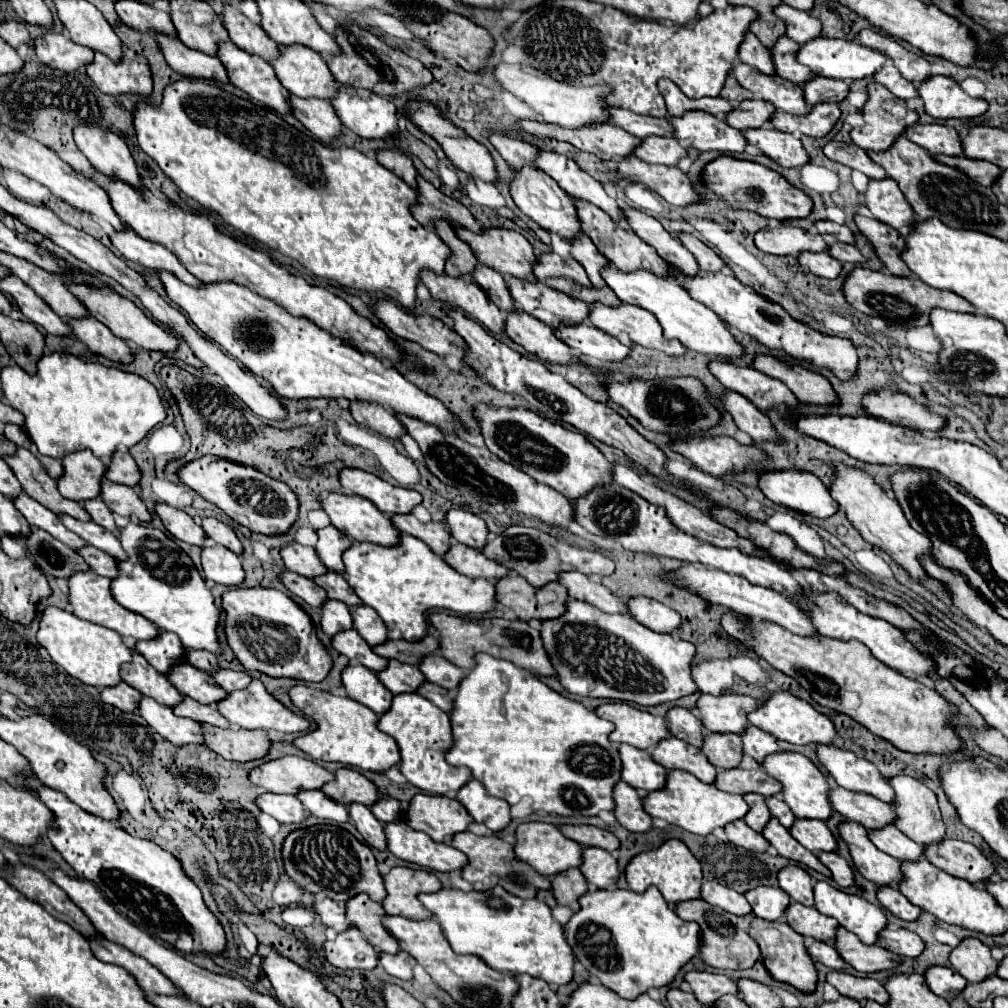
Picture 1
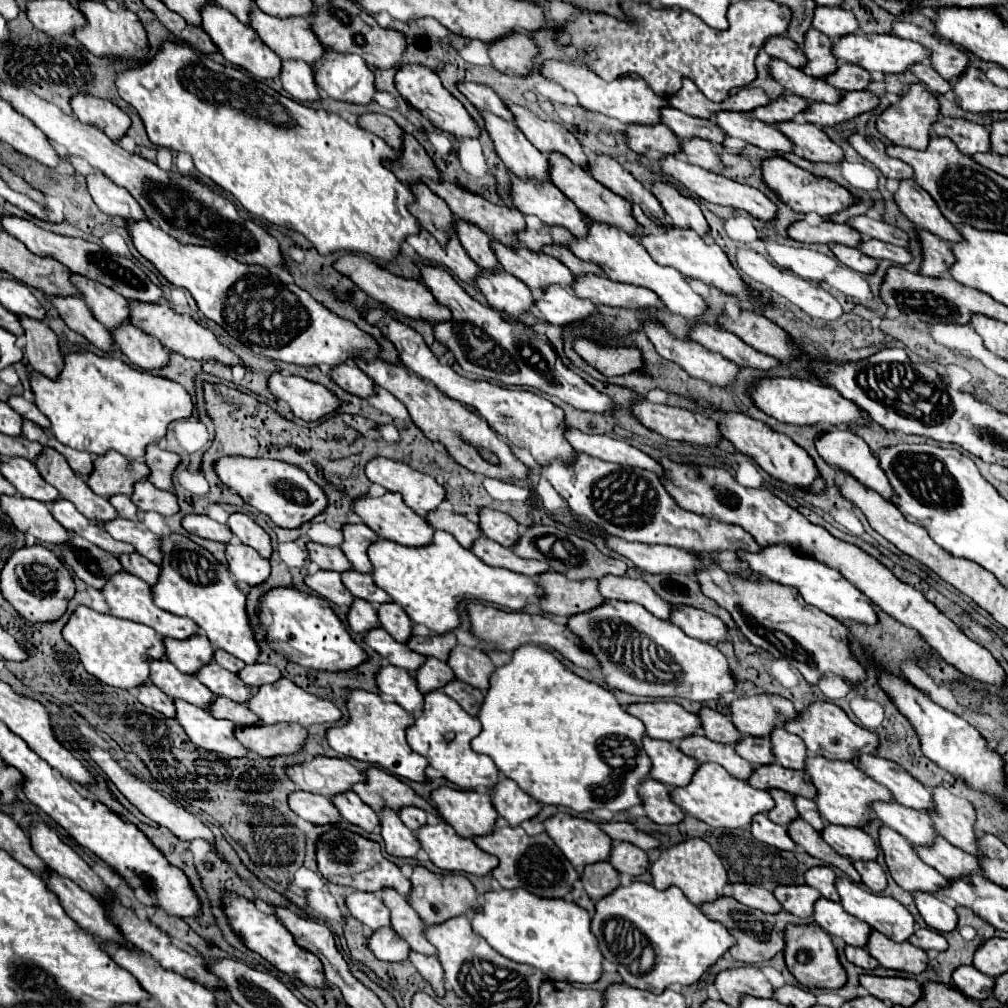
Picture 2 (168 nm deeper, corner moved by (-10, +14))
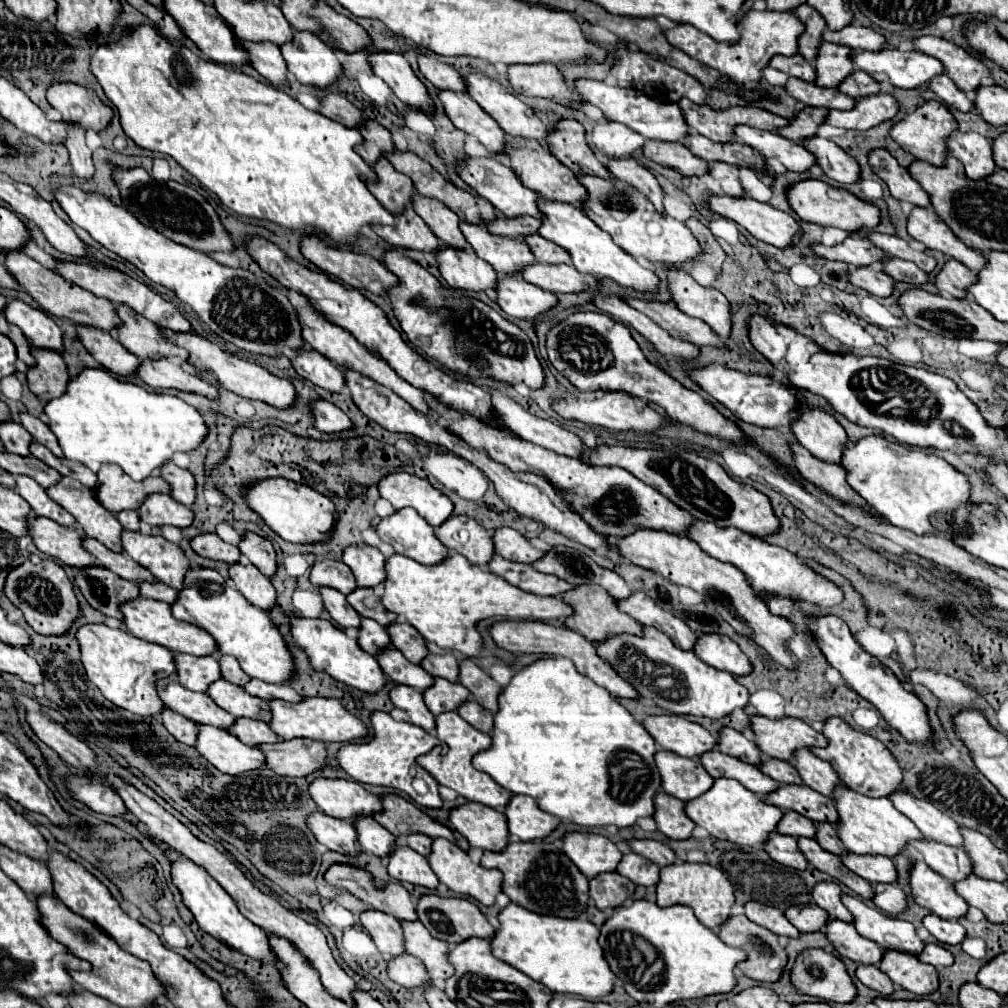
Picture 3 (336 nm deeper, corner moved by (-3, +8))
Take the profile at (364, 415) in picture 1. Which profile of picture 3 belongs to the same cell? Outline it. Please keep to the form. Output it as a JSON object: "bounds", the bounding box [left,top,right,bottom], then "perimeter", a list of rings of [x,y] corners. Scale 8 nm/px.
{"bounds":[290,346,346,392],"perimeter":[[[308,346],[302,348],[302,352],[296,352],[296,358],[292,358],[290,362],[292,362],[294,370],[302,378],[310,380],[314,386],[326,388],[330,392],[340,392],[346,388],[342,370],[332,360],[310,350]]]}

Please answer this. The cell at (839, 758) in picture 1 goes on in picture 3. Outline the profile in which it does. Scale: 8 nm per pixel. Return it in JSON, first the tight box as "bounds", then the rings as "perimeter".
{"bounds":[890,792,962,848],"perimeter":[[[896,792],[890,796],[890,800],[898,808],[898,812],[908,816],[924,836],[938,840],[940,844],[948,844],[956,848],[962,846],[960,826],[930,802],[918,800],[908,792]]]}

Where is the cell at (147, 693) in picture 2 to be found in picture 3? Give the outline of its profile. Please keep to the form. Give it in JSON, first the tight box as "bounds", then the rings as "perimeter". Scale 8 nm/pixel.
{"bounds":[158,708,198,746],"perimeter":[[[164,708],[162,714],[158,716],[158,720],[166,726],[166,730],[182,744],[188,744],[188,746],[194,746],[196,744],[196,734],[198,734],[198,728],[192,720]]]}

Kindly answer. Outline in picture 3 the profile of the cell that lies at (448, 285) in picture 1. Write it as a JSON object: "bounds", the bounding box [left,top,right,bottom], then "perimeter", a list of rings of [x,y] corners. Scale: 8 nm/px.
{"bounds":[372,206,438,254],"perimeter":[[[408,206],[406,212],[394,214],[396,226],[372,226],[372,230],[384,238],[390,246],[406,246],[420,252],[434,254],[438,250],[438,238],[430,232],[426,222]]]}

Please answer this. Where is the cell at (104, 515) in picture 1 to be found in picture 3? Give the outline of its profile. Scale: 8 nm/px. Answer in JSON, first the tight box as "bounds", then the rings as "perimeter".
{"bounds":[116,510,140,530],"perimeter":[[[122,510],[116,514],[116,518],[126,530],[140,530],[140,516],[136,510]]]}

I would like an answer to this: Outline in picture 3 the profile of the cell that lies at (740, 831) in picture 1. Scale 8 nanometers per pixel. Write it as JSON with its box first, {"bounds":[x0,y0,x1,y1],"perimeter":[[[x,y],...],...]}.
{"bounds":[764,832,808,870],"perimeter":[[[772,832],[764,850],[770,854],[772,860],[780,862],[782,866],[790,866],[790,868],[798,868],[798,870],[808,868],[808,860],[802,856],[796,838]]]}

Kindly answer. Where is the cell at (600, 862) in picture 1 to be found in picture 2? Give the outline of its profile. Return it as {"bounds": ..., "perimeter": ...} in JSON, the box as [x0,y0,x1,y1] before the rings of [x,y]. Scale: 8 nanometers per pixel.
{"bounds":[609,842,649,876],"perimeter":[[[613,842],[609,862],[619,872],[625,872],[631,876],[639,876],[649,868],[647,854],[629,842]]]}

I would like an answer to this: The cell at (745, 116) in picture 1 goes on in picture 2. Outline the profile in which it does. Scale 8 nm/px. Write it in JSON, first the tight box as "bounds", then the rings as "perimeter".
{"bounds":[753,94,807,124],"perimeter":[[[783,94],[777,100],[769,102],[769,106],[759,106],[753,110],[753,116],[759,118],[761,122],[775,124],[775,122],[785,122],[791,120],[795,114],[803,112],[807,108],[805,98],[795,96],[795,94]]]}

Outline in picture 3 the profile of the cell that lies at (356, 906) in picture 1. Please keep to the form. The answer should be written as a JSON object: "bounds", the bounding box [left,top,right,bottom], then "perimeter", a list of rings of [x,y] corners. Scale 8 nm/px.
{"bounds":[400,922,454,984],"perimeter":[[[400,922],[406,938],[406,950],[420,958],[422,964],[428,968],[428,974],[432,982],[442,984],[450,976],[454,976],[454,966],[448,964],[446,952],[450,952],[450,946],[442,940],[436,940],[422,922]]]}

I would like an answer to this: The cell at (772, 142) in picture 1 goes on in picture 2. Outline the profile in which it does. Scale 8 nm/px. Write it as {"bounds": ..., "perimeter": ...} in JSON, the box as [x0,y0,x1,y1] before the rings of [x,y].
{"bounds":[775,120,843,162],"perimeter":[[[789,120],[789,122],[779,122],[775,124],[781,132],[785,132],[785,136],[803,150],[803,156],[809,162],[839,162],[843,160],[843,150],[829,140],[829,136],[817,128],[815,124],[807,124],[807,122],[797,122],[797,120]]]}

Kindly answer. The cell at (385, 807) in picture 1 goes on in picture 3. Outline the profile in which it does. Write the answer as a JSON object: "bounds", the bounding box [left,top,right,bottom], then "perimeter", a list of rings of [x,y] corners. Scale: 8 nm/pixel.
{"bounds":[404,834,432,856],"perimeter":[[[410,834],[406,840],[404,840],[414,852],[422,854],[422,856],[428,856],[430,854],[430,848],[432,848],[432,840],[424,834]]]}

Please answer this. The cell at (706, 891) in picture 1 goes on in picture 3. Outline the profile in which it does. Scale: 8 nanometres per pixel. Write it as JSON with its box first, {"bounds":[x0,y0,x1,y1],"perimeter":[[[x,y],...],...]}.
{"bounds":[746,902,800,938],"perimeter":[[[748,902],[746,904],[746,916],[756,922],[762,928],[768,928],[770,932],[778,934],[778,936],[788,936],[788,938],[798,938],[800,932],[788,922],[788,918],[772,906],[764,906],[764,904],[756,904],[756,902]]]}

